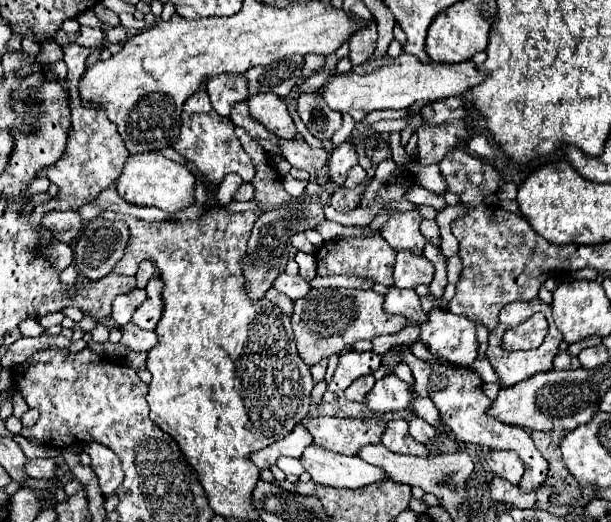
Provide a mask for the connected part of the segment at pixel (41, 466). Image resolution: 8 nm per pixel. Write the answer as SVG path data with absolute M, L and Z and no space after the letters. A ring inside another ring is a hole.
M50 458L26 460L26 464L24 464L24 472L26 472L30 478L52 480L52 478L54 478L54 470L56 470L56 462L50 460Z

